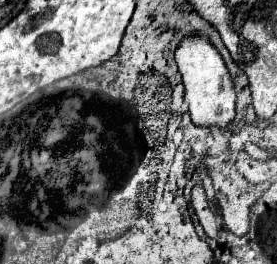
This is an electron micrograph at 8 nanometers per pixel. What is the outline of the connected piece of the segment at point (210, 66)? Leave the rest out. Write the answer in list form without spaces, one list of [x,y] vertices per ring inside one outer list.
[[[187,34],[175,50],[175,64],[185,86],[185,104],[197,126],[229,126],[235,116],[235,88],[217,48],[201,34]]]

